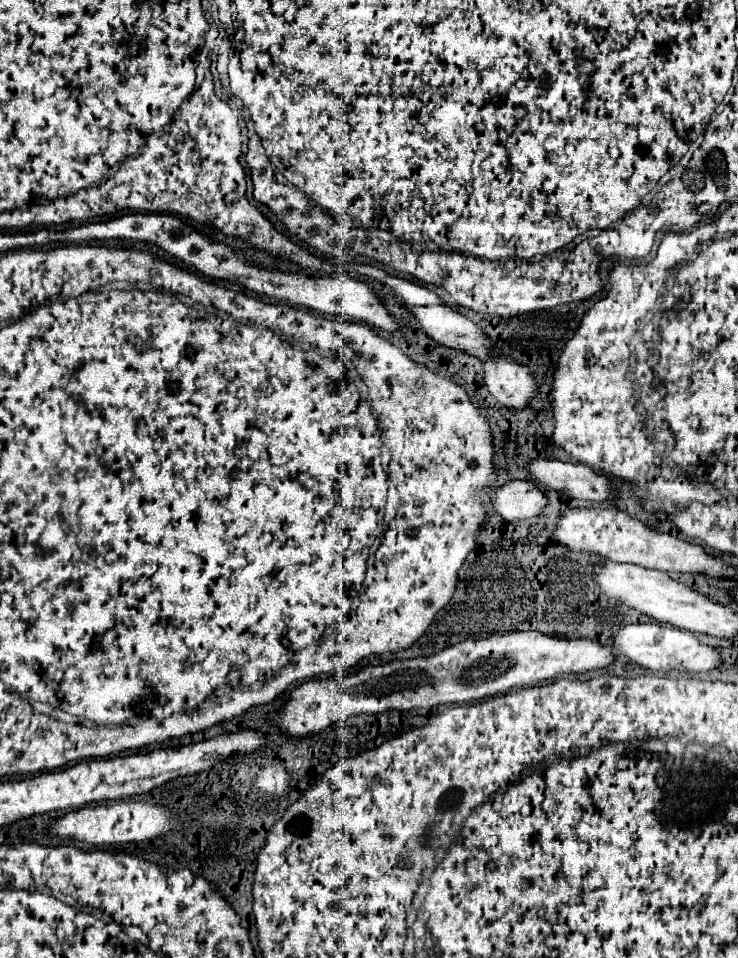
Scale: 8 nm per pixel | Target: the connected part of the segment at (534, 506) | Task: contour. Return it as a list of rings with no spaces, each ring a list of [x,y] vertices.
[[[508,480],[490,492],[490,500],[496,512],[508,522],[532,518],[548,502],[542,490],[530,480]]]

